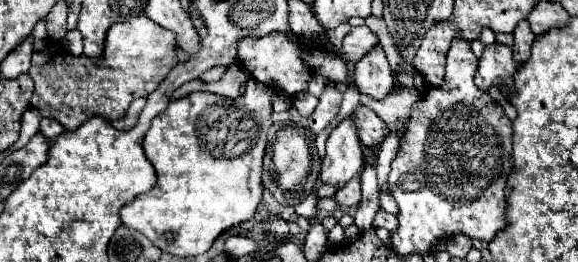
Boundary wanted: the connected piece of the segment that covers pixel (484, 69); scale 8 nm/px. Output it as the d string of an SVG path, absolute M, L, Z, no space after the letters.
M495 43L491 47L485 47L483 51L477 77L475 77L475 85L483 93L489 93L493 87L497 87L503 93L503 97L509 99L513 93L517 93L517 89L513 87L515 71L517 71L517 63L513 61L511 47Z

